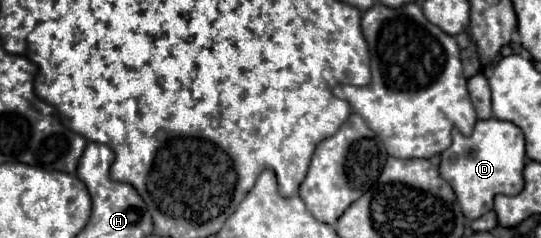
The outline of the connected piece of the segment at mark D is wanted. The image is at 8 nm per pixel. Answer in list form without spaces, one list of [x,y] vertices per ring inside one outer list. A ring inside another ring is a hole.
[[[497,118],[479,120],[471,136],[463,136],[453,130],[453,144],[441,154],[439,172],[447,180],[459,200],[459,206],[467,220],[477,220],[493,210],[493,198],[497,194],[515,196],[523,190],[525,168],[525,136],[511,124]]]

